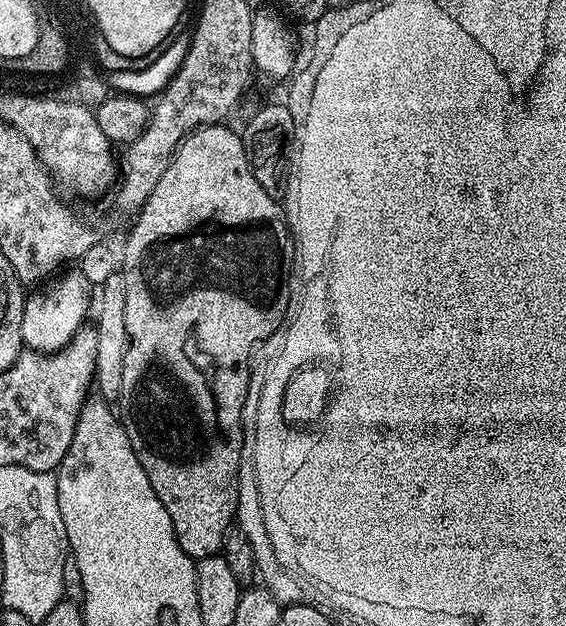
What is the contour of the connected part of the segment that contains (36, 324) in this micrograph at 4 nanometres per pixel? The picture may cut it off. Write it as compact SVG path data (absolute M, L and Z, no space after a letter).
M78 270L68 271L57 275L51 283L44 286L49 288L41 287L36 290L41 292L36 292L33 296L31 293L25 299L22 310L22 344L25 349L33 352L58 352L72 341L76 331L85 327L88 295L91 292L93 295L94 285L86 278L86 274Z

